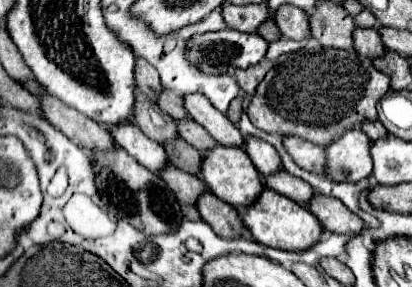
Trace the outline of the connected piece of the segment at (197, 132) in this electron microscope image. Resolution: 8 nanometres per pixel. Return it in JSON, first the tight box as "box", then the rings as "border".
{"box":[176,119,216,151],"border":[[[178,119],[176,125],[178,125],[178,135],[186,143],[196,147],[198,151],[208,151],[208,149],[212,149],[216,145],[216,141],[212,137],[208,137],[206,129],[196,125],[192,119]]]}

